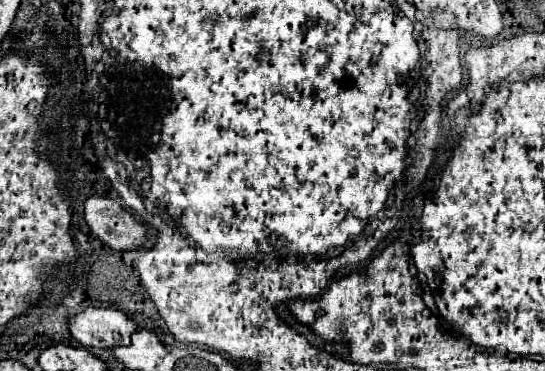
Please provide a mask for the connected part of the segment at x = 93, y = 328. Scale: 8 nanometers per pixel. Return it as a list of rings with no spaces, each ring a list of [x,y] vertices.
[[[86,308],[68,318],[70,334],[82,346],[110,348],[130,342],[130,334],[138,328],[116,308]]]

